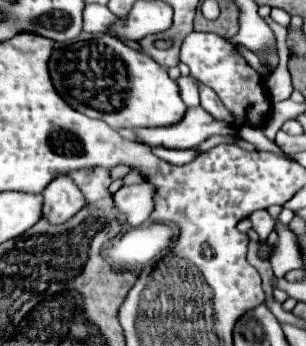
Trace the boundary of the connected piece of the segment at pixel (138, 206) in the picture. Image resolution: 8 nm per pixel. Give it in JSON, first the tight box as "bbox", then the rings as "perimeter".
{"bbox":[113,182,153,226],"perimeter":[[[147,182],[123,186],[113,194],[113,204],[125,216],[125,226],[141,226],[153,210],[153,186]]]}

